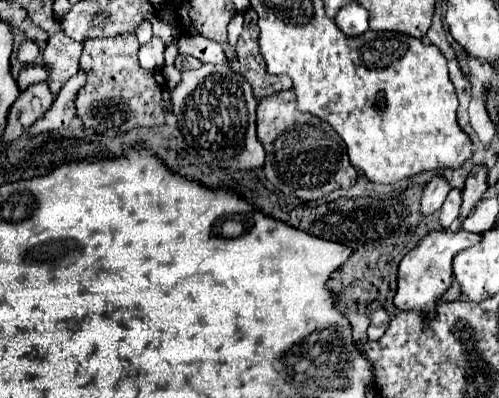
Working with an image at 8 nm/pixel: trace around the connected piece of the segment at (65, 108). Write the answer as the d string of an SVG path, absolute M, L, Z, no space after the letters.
M79 70L75 76L71 76L63 88L57 94L57 100L53 104L53 108L33 124L33 128L29 128L29 134L39 134L39 132L49 132L49 130L59 130L59 128L67 128L71 118L75 116L75 98L81 86L85 86L87 82L87 74L83 70Z

